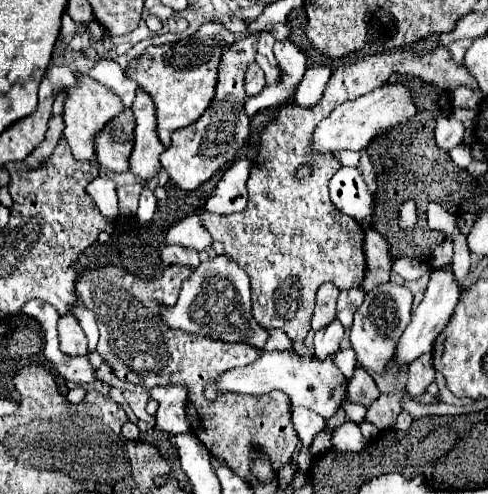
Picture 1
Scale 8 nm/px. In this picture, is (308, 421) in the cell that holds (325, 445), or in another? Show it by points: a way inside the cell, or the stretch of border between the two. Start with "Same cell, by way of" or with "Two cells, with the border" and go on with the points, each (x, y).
Two cells, with the border (314, 458), (314, 455), (311, 451), (311, 447), (314, 443), (315, 437), (317, 435), (320, 435), (322, 432), (329, 431)

